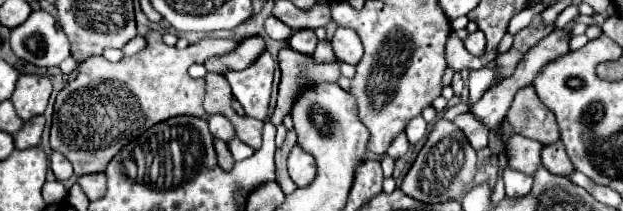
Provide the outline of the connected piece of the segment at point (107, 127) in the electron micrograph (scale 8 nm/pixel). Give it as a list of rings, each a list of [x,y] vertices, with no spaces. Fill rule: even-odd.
[[[151,31],[147,35],[147,47],[133,57],[125,57],[119,63],[109,63],[105,57],[85,61],[85,65],[79,65],[77,77],[57,95],[51,149],[61,151],[71,161],[77,177],[103,173],[105,165],[121,147],[155,123],[177,115],[207,119],[201,105],[205,85],[201,79],[191,79],[187,69],[193,63],[205,63],[215,55],[225,55],[235,47],[237,41],[233,39],[201,39],[181,51],[165,45],[161,33]]]

